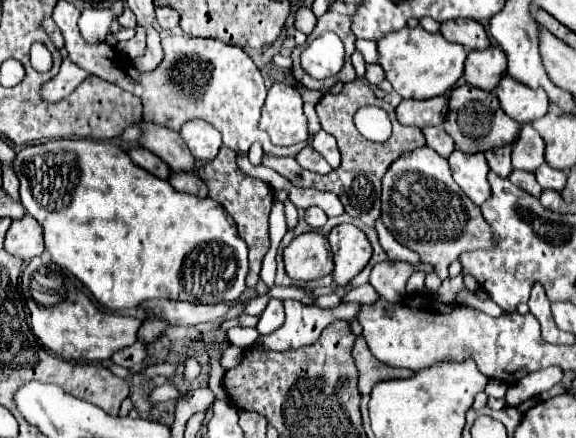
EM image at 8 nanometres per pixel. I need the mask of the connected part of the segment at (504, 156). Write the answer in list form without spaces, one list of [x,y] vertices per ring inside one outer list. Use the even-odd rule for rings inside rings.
[[[501,146],[497,150],[487,150],[485,158],[489,162],[489,168],[499,174],[501,178],[507,178],[513,170],[511,166],[511,146]]]

